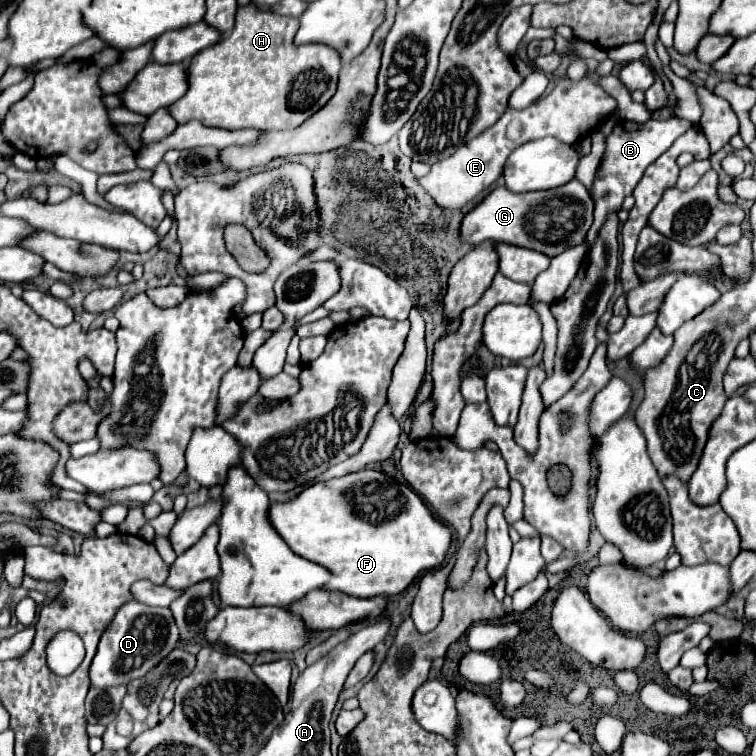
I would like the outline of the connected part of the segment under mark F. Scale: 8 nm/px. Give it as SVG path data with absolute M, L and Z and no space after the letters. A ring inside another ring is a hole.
M374 469L314 483L298 493L292 501L272 503L268 509L268 519L284 543L292 547L292 551L332 571L332 583L324 587L326 591L340 591L352 597L402 593L414 577L422 575L424 571L432 571L446 561L452 541L452 531L432 515L432 511L408 485Z

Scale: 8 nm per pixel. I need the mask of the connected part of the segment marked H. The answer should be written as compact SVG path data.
M256 5L238 7L236 23L230 35L216 45L200 51L188 65L188 91L182 99L168 107L170 115L178 123L198 119L206 127L220 127L228 131L256 129L256 131L280 131L302 125L312 113L316 113L334 95L338 71L342 69L340 57L334 49L324 45L294 45L292 39L298 31L296 17L282 17L270 11L256 9Z

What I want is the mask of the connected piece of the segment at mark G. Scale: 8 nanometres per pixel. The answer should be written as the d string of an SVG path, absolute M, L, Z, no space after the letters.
M576 177L564 187L536 193L512 193L506 187L496 187L464 215L460 223L460 239L464 239L468 245L478 245L484 241L510 243L516 247L540 251L552 259L586 241L586 233L592 225L592 211L592 197Z

